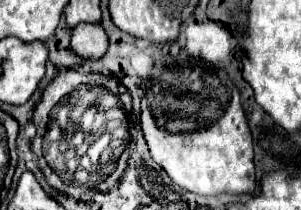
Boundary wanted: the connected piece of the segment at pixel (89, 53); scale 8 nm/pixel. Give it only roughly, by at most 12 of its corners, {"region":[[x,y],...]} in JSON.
{"region":[[77,24],[71,50],[85,60],[99,60],[109,48],[101,24]]}

